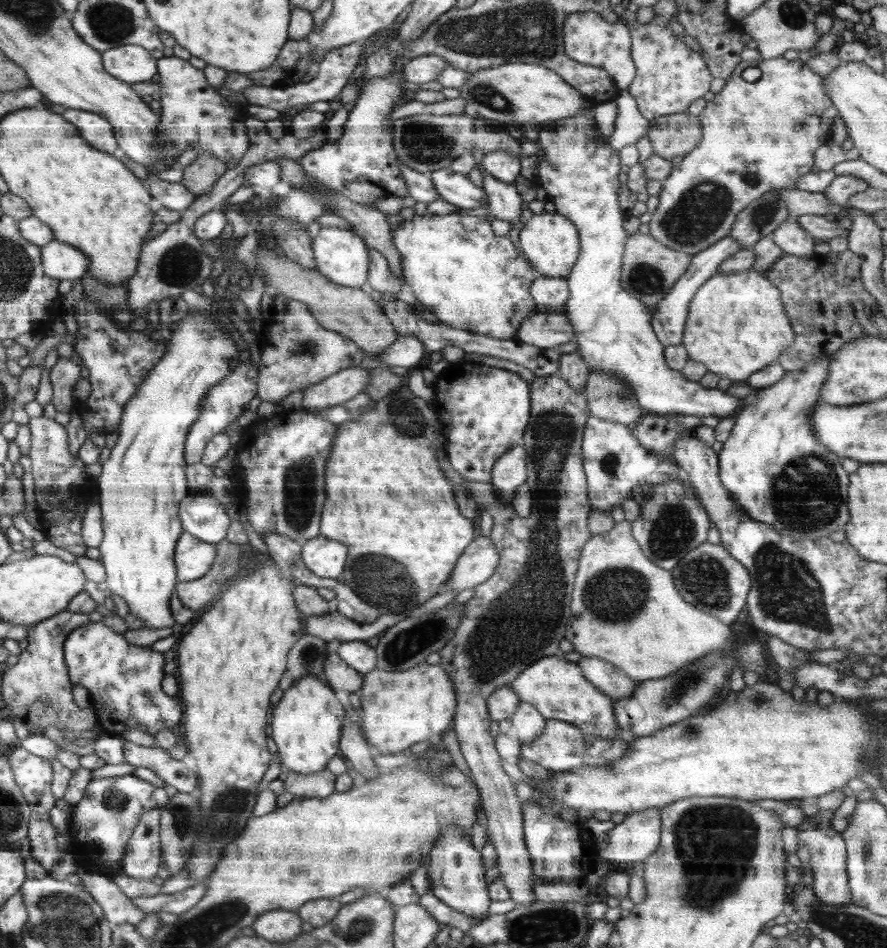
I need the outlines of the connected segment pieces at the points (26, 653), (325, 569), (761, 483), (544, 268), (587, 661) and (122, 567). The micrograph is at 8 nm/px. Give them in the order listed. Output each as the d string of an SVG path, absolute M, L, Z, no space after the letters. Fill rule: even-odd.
M67 608L62 612L46 618L36 624L28 624L26 631L28 631L28 646L25 650L18 655L18 662L10 668L6 668L1 672L2 685L1 685L1 700L2 704L2 719L9 720L9 717L20 718L26 724L30 734L32 728L36 728L45 734L46 727L51 726L52 730L73 730L74 734L80 735L82 730L94 728L97 724L97 714L94 712L93 707L82 709L74 702L72 702L72 690L70 690L70 680L68 680L68 672L64 666L65 657L65 642L66 638L73 632L74 629L82 624L88 623L89 615L84 613L75 613Z
M322 535L310 538L301 548L301 560L318 576L337 579L344 570L348 548Z
M820 355L806 369L788 371L780 381L758 389L752 402L748 402L734 417L735 424L718 454L718 475L722 485L730 491L732 499L755 521L766 522L782 536L792 539L816 540L830 536L831 532L845 530L848 520L848 474L842 470L842 458L830 454L820 443L812 429L811 415L822 405L820 388L830 372L830 355Z
M548 213L533 215L521 226L518 242L532 268L541 276L567 279L580 254L579 234L574 223L561 214Z
M582 655L577 665L584 678L612 699L626 698L636 689L636 681L628 678L624 670L595 656Z
M189 310L188 315L175 324L175 327L170 331L171 344L169 345L169 352L158 362L157 366L144 378L144 382L138 393L134 394L134 397L126 406L125 413L123 414L123 422L121 429L118 430L118 440L116 444L111 448L111 452L108 459L102 464L102 472L96 484L99 486L100 492L100 504L102 511L102 528L104 531L102 542L99 544L100 561L104 565L107 577L106 584L108 590L111 590L116 596L120 596L128 608L130 608L130 614L136 616L138 620L144 622L145 627L152 630L160 630L160 628L172 627L175 623L174 617L172 617L172 611L170 611L170 598L175 592L175 586L178 584L175 567L175 551L176 544L179 536L183 533L182 524L179 518L179 504L183 498L186 498L190 494L186 480L186 462L184 460L184 443L186 442L186 433L190 426L194 424L196 418L199 416L199 406L201 406L201 399L204 395L210 391L210 387L214 384L222 381L226 375L231 375L234 367L240 363L241 357L244 356L240 352L239 348L235 346L232 338L229 334L220 328L218 322L213 321L210 318L203 318L198 312Z

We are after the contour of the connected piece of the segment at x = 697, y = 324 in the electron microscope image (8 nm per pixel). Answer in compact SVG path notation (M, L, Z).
M747 269L738 273L717 273L714 277L711 277L701 288L698 288L696 295L689 303L689 312L685 322L681 343L681 345L683 345L687 350L689 358L696 360L696 362L700 362L700 364L704 364L704 366L708 368L708 371L713 372L714 374L719 374L721 378L729 378L731 381L747 380L752 373L762 370L764 366L770 365L770 362L779 360L780 353L790 346L794 339L792 324L790 318L784 313L784 308L780 299L780 292L781 291L776 288L772 282L769 282L765 278L764 274L757 273L756 270L752 269Z

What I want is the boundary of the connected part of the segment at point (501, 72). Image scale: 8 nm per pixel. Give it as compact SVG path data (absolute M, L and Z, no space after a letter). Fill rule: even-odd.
M511 62L497 67L486 67L475 70L467 79L467 82L459 87L460 98L464 98L464 102L468 104L469 111L482 114L485 118L499 120L503 123L524 126L528 124L530 128L539 129L542 125L551 124L552 121L574 117L576 113L580 113L580 109L584 107L584 103L588 103L590 99L578 92L576 88L567 84L553 70L534 63L527 62Z

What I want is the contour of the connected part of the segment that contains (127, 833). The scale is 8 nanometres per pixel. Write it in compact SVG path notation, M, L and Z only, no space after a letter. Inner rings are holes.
M132 774L120 778L96 778L86 784L85 793L75 806L71 808L69 836L72 839L82 838L78 830L84 830L88 842L96 848L96 859L92 870L104 873L120 870L122 858L126 854L126 843L130 840L134 827L139 822L140 814L149 812L150 808L163 810L171 798L164 788L156 788L146 780L140 780Z

